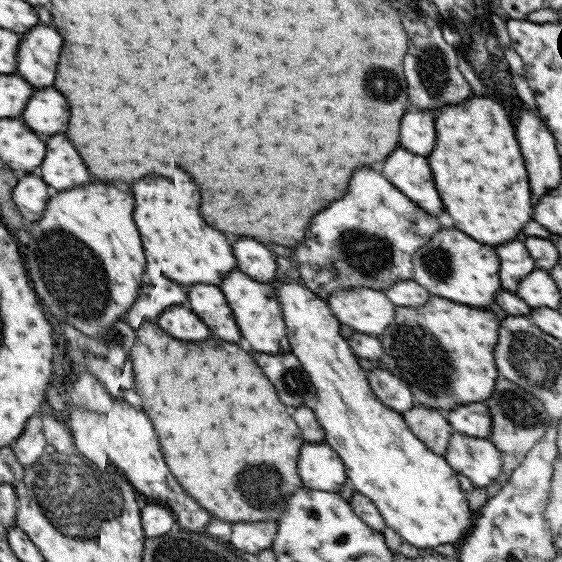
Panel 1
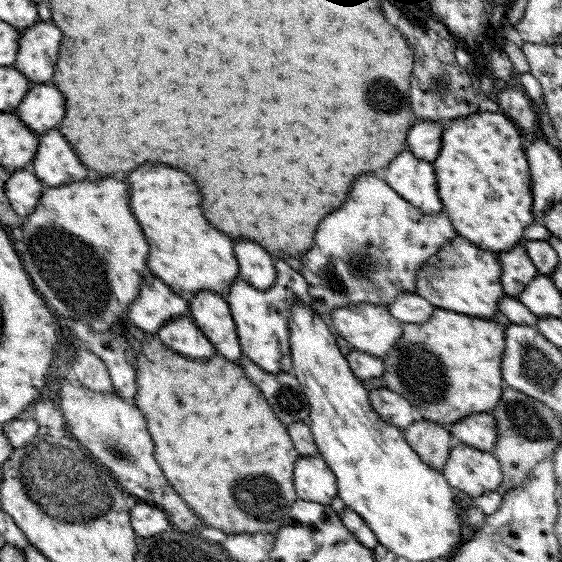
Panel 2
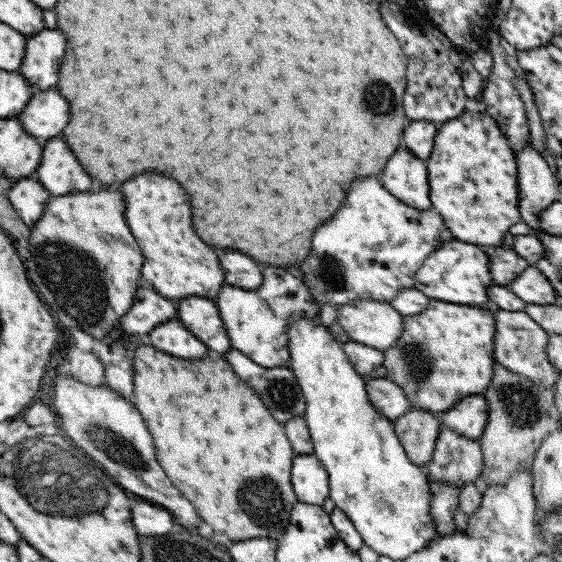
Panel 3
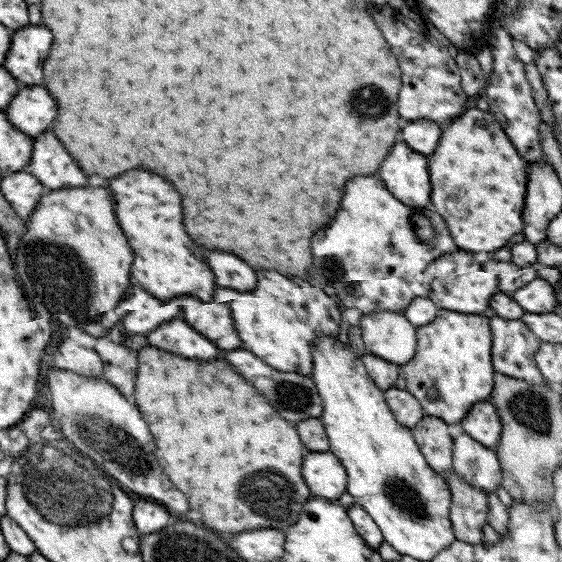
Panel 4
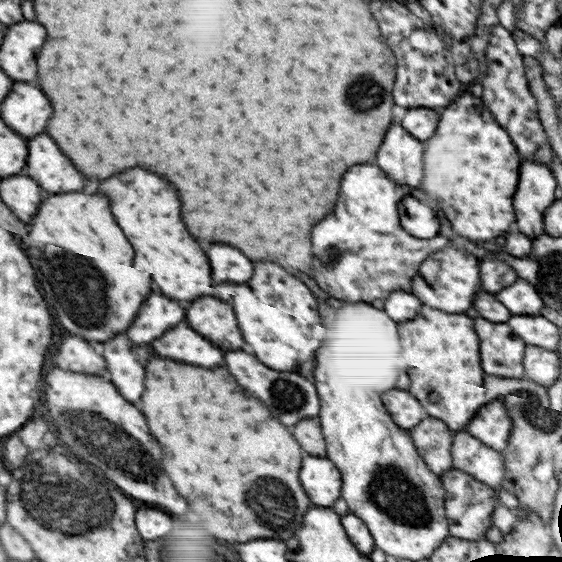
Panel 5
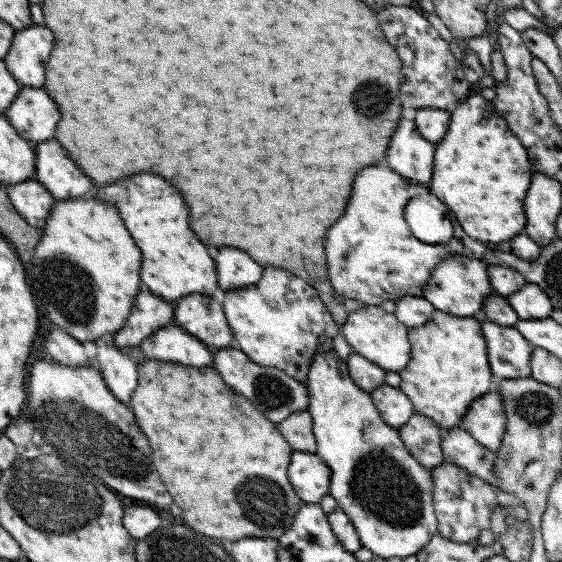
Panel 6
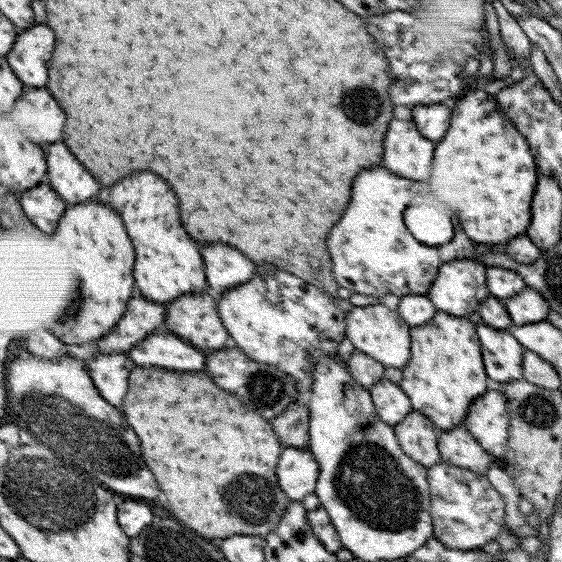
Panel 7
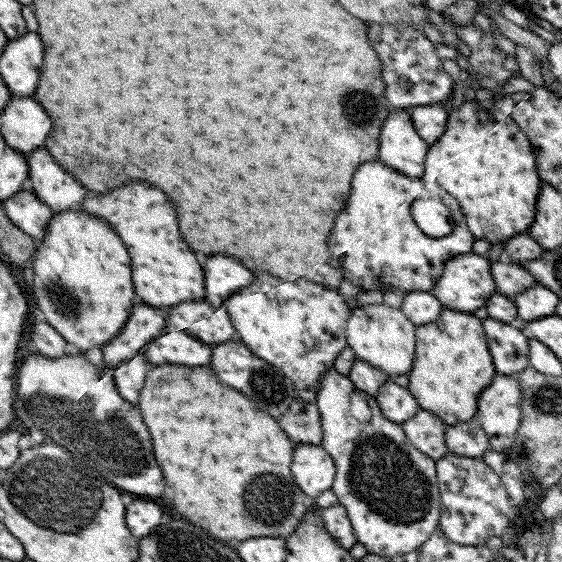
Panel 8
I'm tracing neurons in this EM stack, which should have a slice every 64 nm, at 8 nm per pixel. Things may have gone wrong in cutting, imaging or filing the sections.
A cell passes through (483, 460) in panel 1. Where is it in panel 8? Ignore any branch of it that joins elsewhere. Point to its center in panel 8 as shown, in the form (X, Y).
(468, 439)

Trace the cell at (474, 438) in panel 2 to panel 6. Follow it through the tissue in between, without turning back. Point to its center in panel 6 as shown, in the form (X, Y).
(487, 423)

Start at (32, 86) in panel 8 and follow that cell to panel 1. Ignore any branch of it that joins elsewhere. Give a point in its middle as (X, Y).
(39, 59)

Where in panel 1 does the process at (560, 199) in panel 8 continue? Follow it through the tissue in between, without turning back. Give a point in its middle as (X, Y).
(539, 144)

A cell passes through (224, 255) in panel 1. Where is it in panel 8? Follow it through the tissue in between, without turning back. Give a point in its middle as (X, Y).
(165, 272)

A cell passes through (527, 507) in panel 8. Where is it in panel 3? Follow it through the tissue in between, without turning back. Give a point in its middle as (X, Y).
(445, 499)

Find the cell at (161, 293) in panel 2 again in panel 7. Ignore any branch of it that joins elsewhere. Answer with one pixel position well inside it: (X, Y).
(144, 317)

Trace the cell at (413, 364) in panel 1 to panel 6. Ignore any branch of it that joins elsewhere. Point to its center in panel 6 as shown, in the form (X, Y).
(451, 369)

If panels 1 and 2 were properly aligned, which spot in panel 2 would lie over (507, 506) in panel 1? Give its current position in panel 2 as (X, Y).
(507, 520)

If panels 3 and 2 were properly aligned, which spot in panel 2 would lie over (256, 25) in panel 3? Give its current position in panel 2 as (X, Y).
(252, 32)

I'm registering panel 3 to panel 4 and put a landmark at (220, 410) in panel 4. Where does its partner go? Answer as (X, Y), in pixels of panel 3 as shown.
(216, 415)

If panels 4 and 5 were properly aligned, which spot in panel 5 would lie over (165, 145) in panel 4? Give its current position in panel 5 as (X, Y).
(165, 141)

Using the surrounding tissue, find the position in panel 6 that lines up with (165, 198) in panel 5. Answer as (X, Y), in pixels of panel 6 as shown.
(175, 201)

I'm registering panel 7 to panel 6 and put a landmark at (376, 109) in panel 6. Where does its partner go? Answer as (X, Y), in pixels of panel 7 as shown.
(370, 113)

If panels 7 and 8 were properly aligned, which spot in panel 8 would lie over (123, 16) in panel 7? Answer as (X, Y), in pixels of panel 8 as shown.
(117, 19)

